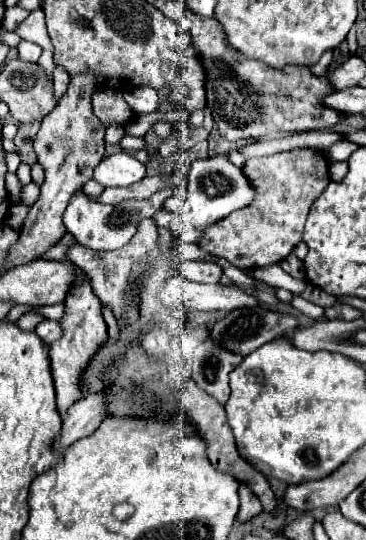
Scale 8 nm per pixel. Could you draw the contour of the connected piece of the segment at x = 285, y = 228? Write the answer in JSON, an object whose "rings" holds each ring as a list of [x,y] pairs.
{"rings":[[[293,149],[271,157],[249,159],[243,171],[257,187],[255,203],[209,227],[199,247],[227,259],[239,269],[281,263],[301,241],[311,203],[321,195],[325,185],[329,185],[329,165],[321,151]]]}

